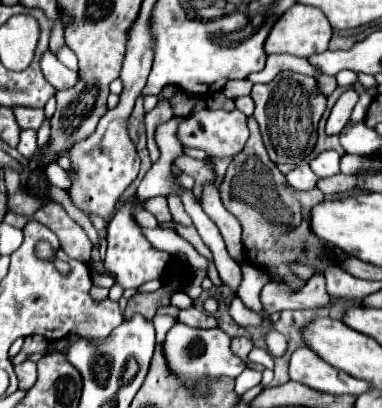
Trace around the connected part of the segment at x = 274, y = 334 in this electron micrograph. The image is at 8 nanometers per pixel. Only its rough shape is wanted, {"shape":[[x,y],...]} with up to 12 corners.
{"shape":[[275,330],[265,339],[268,351],[280,358],[287,352],[287,339]]}

